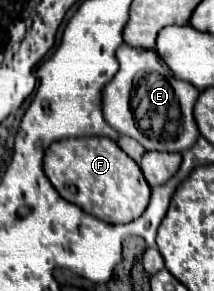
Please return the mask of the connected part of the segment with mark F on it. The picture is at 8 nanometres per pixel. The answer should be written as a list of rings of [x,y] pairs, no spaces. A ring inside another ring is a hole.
[[[67,138],[53,142],[45,152],[45,174],[65,200],[107,224],[137,220],[145,212],[151,196],[139,164],[111,138],[83,138],[81,142],[79,138]]]

